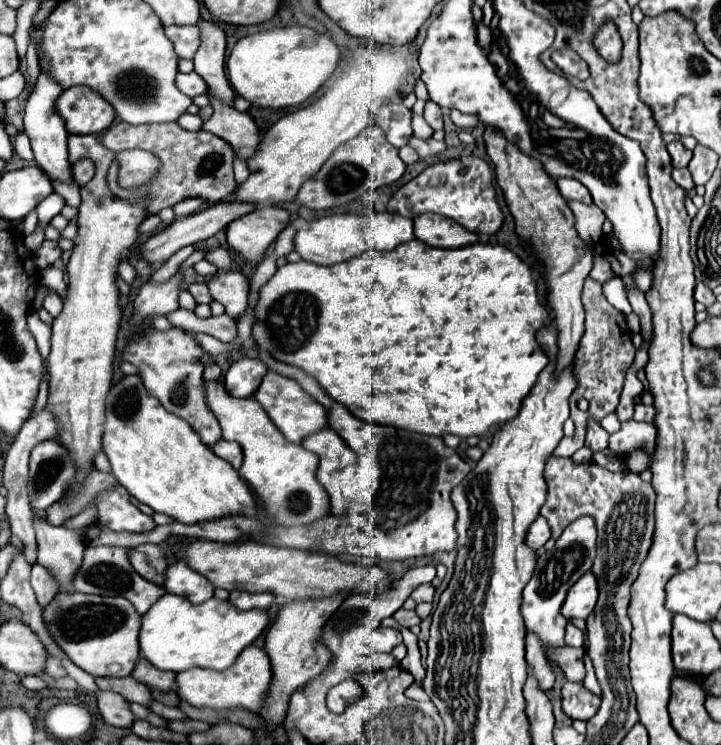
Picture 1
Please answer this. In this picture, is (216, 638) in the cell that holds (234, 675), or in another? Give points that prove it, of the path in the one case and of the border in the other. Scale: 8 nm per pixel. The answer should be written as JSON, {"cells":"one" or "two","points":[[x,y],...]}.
{"cells":"two","points":[[176,673],[196,667],[218,671],[226,670],[235,663],[239,654],[247,646],[254,644]]}

